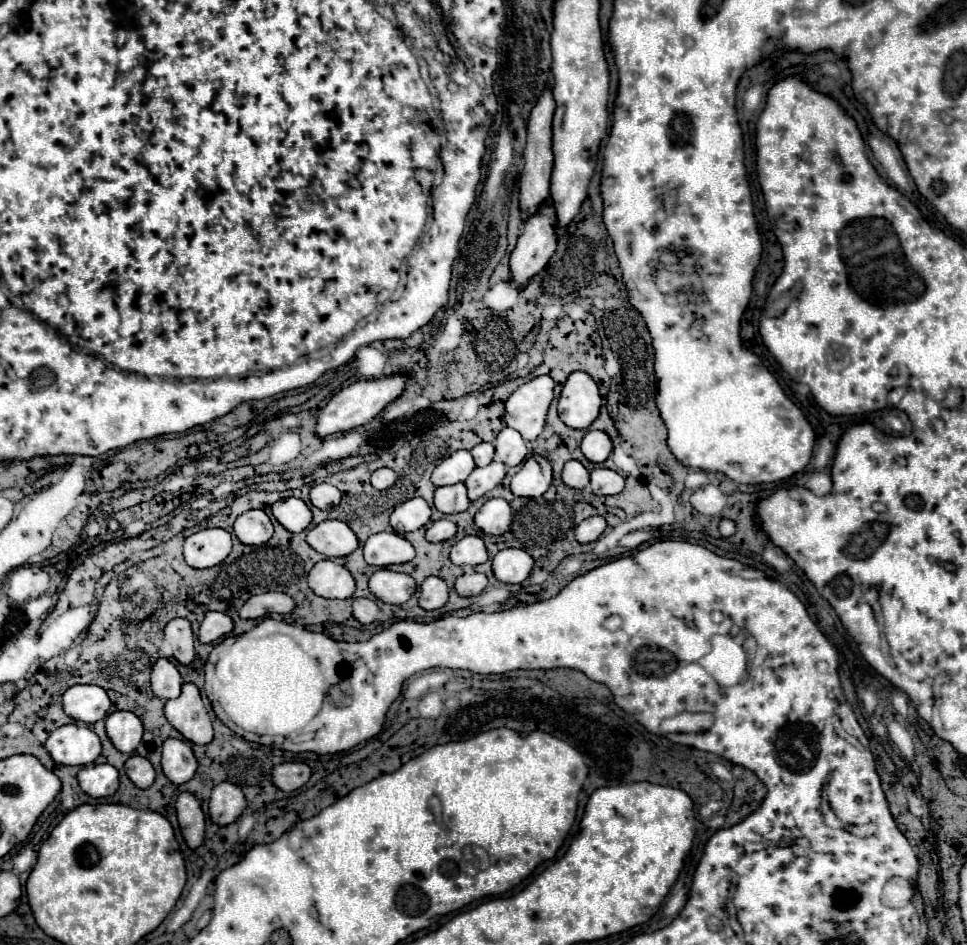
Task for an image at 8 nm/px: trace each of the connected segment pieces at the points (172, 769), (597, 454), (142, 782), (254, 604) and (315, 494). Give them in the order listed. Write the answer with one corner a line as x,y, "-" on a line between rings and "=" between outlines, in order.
166,739
162,751
162,769
164,775
176,785
190,781
198,769
190,743
182,739
=
588,431
582,439
582,453
592,463
604,463
612,453
612,439
604,431
=
132,755
132,757
126,761
124,769
126,769
126,775
130,777
130,781
132,781
136,787
140,787
140,789
146,789
146,787
150,787
150,785
154,783
154,775
156,775
156,773
154,773
152,763
150,763
146,757
=
262,593
262,595
254,595
250,597
250,601
246,601
240,609
240,617
242,619
260,619
272,613
290,613
294,609
294,601
290,595
286,593
=
316,483
310,489
310,501
312,501
314,507
326,511
326,509
340,503
340,491
334,485
328,485
328,483

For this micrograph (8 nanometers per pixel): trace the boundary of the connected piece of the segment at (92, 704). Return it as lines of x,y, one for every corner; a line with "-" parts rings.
74,685
62,695
64,713
82,723
96,723
108,715
110,699
98,685

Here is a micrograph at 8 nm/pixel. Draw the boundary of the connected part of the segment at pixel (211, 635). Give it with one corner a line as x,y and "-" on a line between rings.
208,611
204,621
200,623
198,639
200,639
200,643
212,643
212,641
228,635
232,631
232,627
234,627
234,623
226,613

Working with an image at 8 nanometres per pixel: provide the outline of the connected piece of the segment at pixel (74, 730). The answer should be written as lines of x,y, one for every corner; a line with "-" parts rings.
82,723
58,727
44,745
60,765
90,765
102,751
98,735

